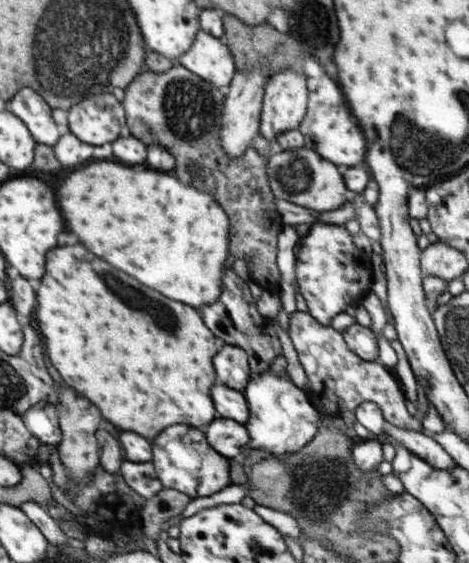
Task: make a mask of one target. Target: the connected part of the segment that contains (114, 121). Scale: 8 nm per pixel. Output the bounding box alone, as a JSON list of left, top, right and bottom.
[68,94,124,146]

